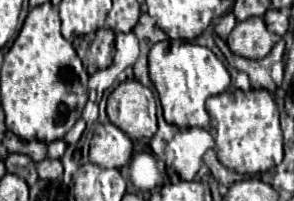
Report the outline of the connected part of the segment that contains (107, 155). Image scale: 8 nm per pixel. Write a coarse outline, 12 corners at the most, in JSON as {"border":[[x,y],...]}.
{"border":[[114,124],[94,126],[90,162],[122,168],[132,140]]}

